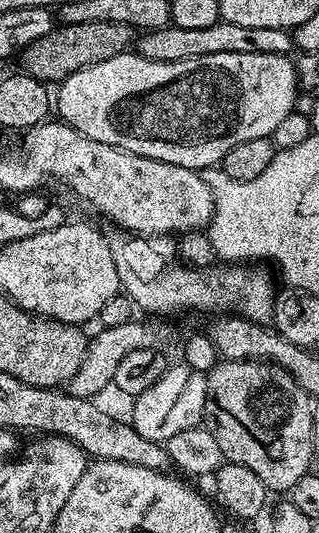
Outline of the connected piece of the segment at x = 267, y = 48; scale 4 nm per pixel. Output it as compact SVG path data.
M226 21L215 22L210 28L178 28L170 25L151 31L138 42L138 53L159 62L194 60L198 56L218 56L218 52L250 52L251 54L287 54L294 50L294 38L282 28L242 28Z

